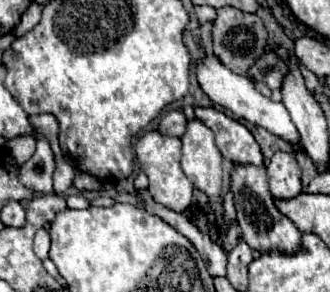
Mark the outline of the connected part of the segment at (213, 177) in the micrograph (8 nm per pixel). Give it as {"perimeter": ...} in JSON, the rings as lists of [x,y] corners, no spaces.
{"perimeter":[[[198,119],[186,123],[186,133],[182,135],[182,171],[186,177],[204,191],[218,213],[218,223],[222,223],[224,209],[220,205],[222,193],[222,155],[214,145],[214,133]]]}

